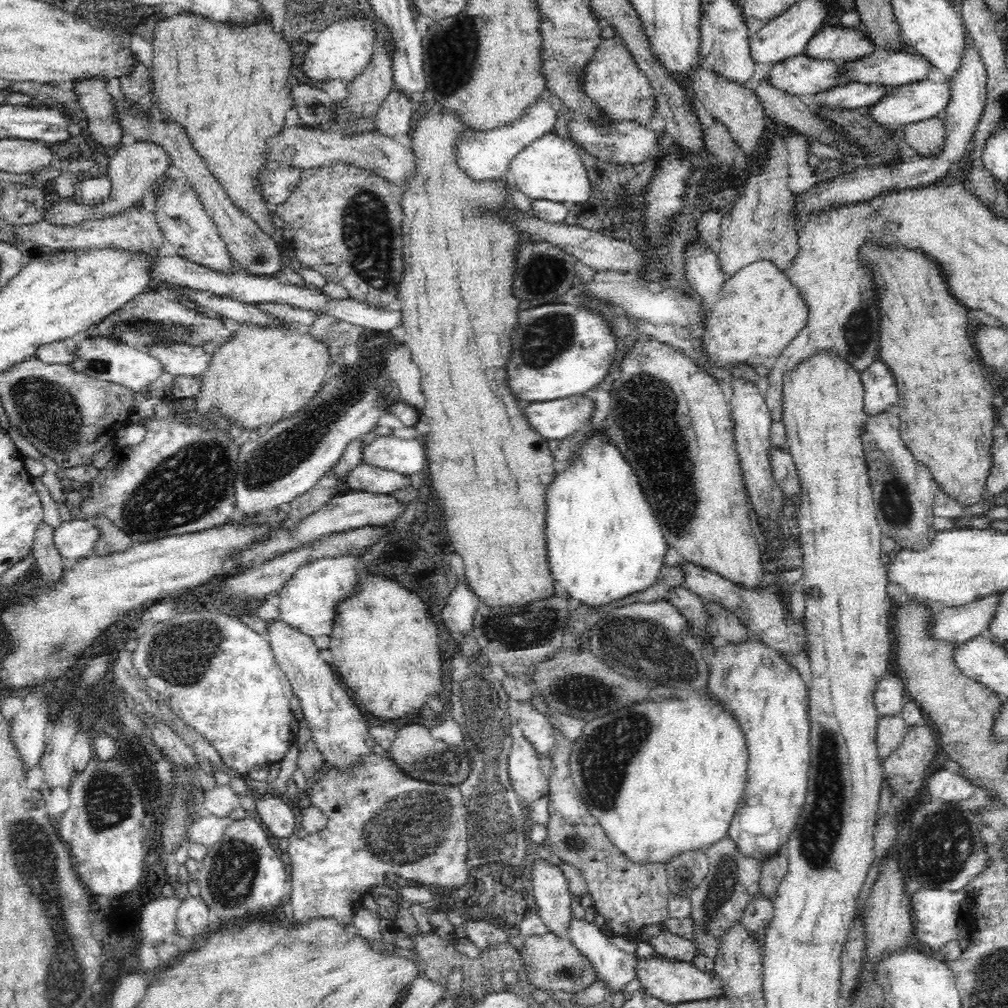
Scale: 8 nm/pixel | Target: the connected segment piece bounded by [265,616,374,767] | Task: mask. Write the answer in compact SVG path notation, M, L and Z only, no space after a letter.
M280 616L267 622L265 632L277 665L289 677L295 695L301 700L304 724L309 728L326 765L345 767L348 763L358 762L360 756L372 754L374 741L366 732L366 722L355 702L340 686L332 666L320 658L320 648L316 646L314 636L286 623Z

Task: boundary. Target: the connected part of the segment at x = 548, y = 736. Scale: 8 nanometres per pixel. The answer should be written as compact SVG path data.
M518 700L518 723L521 726L524 735L536 746L537 752L543 754L551 754L554 748L553 727L550 718L546 712L536 710L532 700Z

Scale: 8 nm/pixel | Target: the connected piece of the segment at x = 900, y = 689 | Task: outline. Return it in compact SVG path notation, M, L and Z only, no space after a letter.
M886 676L879 682L875 695L877 713L881 716L894 716L903 712L903 706L908 698L906 683L900 676Z

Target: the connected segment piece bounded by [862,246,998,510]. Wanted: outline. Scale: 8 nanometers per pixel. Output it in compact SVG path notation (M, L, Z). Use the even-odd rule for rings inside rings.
M866 246L866 250L862 250L863 260L866 260L866 256L870 256L870 260L878 260L878 266L875 268L876 283L880 287L880 298L884 298L886 302L882 304L880 300L880 308L882 308L882 340L880 340L880 352L878 358L886 360L886 364L890 364L894 376L896 376L896 382L898 382L898 390L900 390L900 396L898 400L890 406L899 418L899 431L904 444L910 449L910 452L914 455L916 460L919 460L922 464L925 464L930 470L935 483L941 492L944 492L948 499L954 500L957 506L961 510L970 510L972 506L976 504L984 504L986 499L990 496L987 493L988 476L992 472L992 466L994 466L994 428L996 428L998 422L998 410L994 406L994 388L988 383L988 380L982 374L982 368L980 368L980 362L978 362L978 356L976 356L976 350L972 348L970 344L970 338L966 335L967 329L967 317L966 313L968 308L964 306L958 299L952 296L948 286L944 283L944 278L938 270L938 266L934 264L930 259L924 256L922 253L910 252L900 250L900 252L894 252L894 250L884 250L880 252L877 246Z

